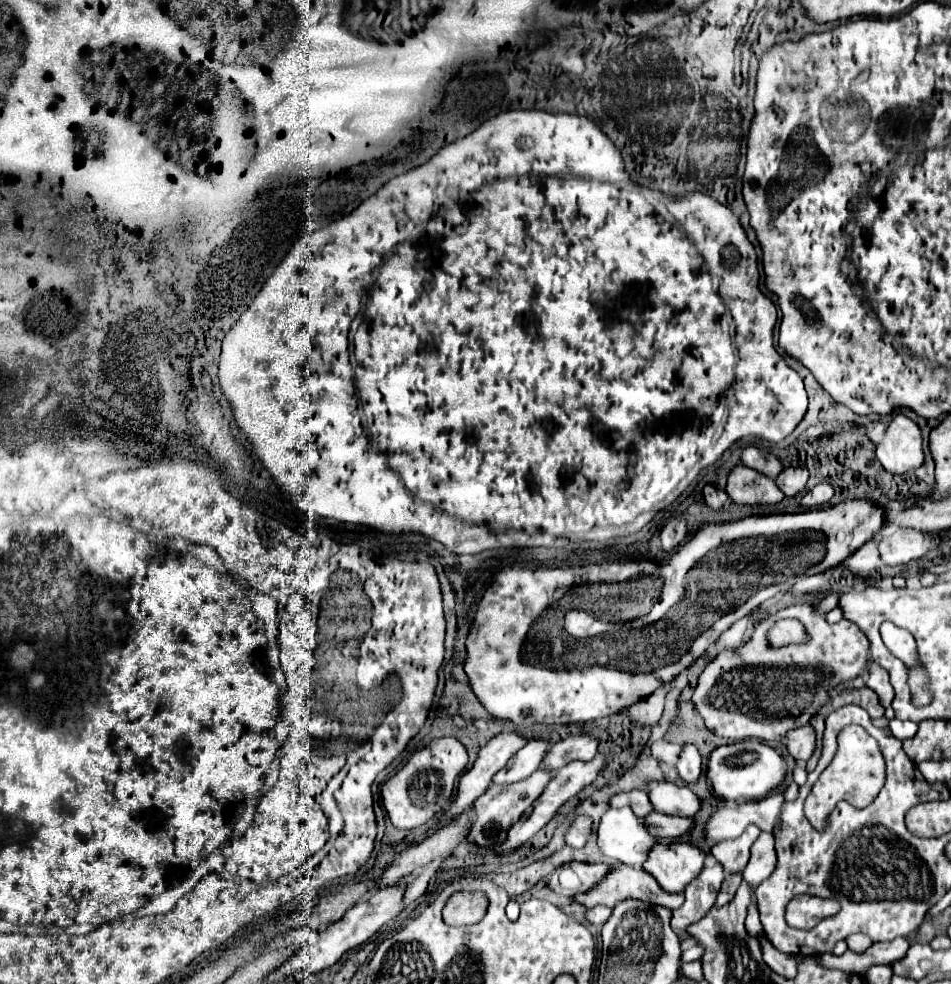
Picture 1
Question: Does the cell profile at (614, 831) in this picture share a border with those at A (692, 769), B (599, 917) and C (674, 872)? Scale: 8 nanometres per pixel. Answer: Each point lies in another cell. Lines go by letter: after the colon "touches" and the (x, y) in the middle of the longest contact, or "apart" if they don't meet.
A: apart
B: apart
C: touches (648, 854)

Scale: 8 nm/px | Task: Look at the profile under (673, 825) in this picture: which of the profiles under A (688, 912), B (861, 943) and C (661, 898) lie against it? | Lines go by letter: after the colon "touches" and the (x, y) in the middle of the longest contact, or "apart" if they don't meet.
A: apart
B: apart
C: apart

